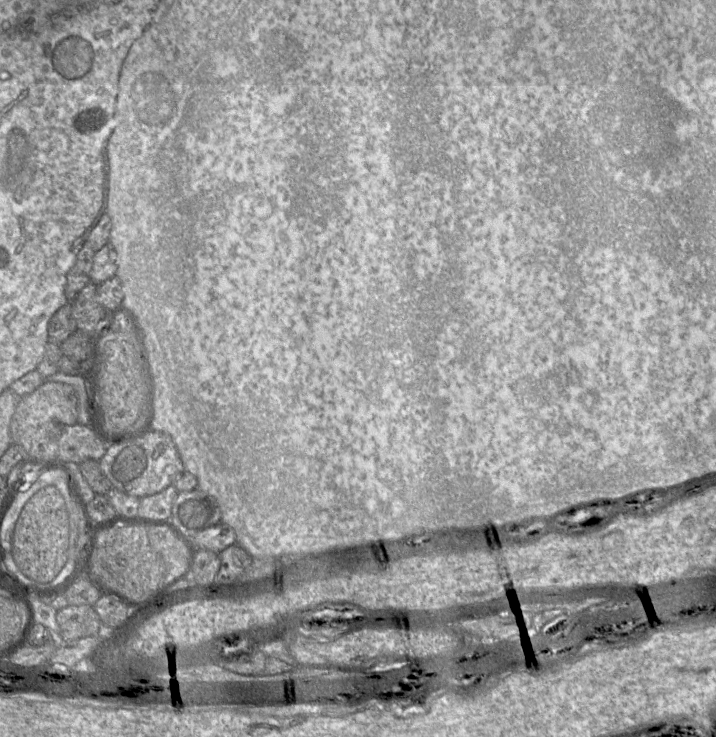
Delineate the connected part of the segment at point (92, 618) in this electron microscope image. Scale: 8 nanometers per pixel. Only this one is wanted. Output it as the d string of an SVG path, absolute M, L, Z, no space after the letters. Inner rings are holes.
M68 605L60 610L57 610L56 619L60 625L60 642L74 641L96 633L107 631L103 630L102 621L91 605Z

